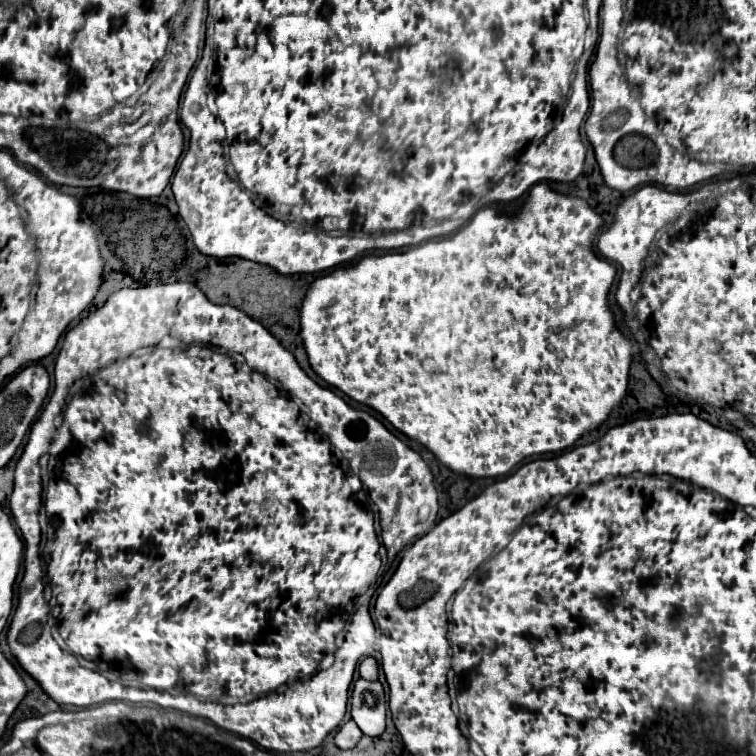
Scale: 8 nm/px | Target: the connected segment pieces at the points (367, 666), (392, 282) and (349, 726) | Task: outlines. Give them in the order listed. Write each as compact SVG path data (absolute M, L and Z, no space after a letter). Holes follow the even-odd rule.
M374 657L362 659L358 671L360 671L360 677L362 677L362 679L366 679L366 681L376 681L376 679L378 679L378 663L376 663L376 659L374 659Z
M538 183L532 187L524 207L512 217L500 215L494 207L486 207L480 209L468 221L468 225L458 229L452 237L440 241L426 241L402 253L398 251L368 255L362 261L358 261L358 265L334 269L332 273L316 279L310 285L306 299L302 303L300 335L304 339L310 365L326 383L338 387L358 403L376 409L398 431L420 441L438 457L440 463L444 463L454 473L470 477L500 477L532 455L562 451L574 445L574 441L582 435L594 431L622 401L628 387L630 361L636 349L636 343L626 339L614 327L614 317L608 309L606 297L616 277L616 267L600 259L592 249L592 241L598 235L602 223L602 217L596 215L586 205L586 201L570 195L558 195L546 183ZM474 301L478 301L476 307L472 307ZM426 357L436 359L434 371L426 371L422 367L422 361Z
M350 719L348 723L344 723L344 725L340 727L340 731L338 731L336 737L334 737L334 743L336 743L340 749L352 749L352 747L356 747L356 743L360 741L360 737L362 737L360 727Z

